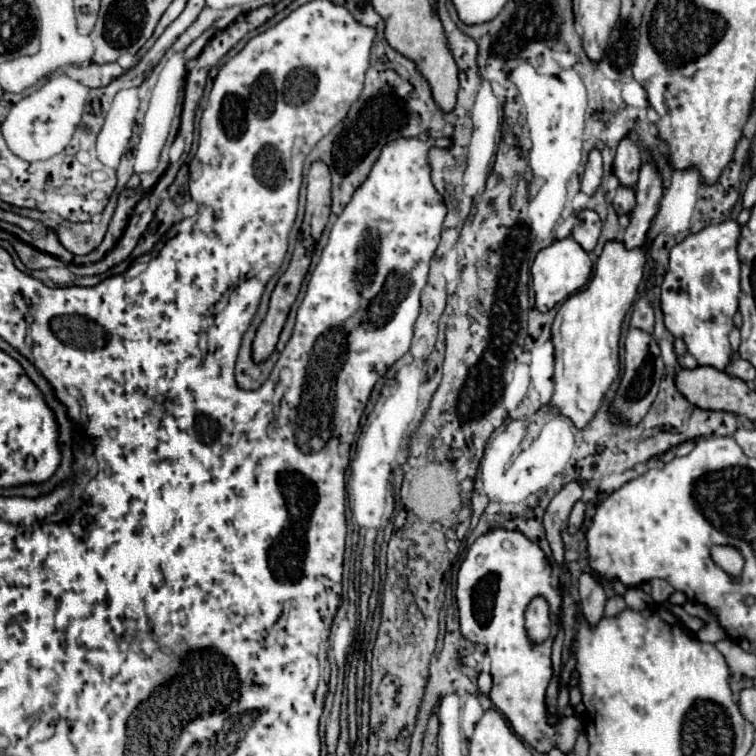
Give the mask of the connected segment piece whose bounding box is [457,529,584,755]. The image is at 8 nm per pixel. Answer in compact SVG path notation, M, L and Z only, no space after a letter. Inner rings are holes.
M493 529L481 535L469 547L459 569L457 605L463 637L487 647L493 677L489 697L493 705L509 719L515 733L533 749L539 753L549 753L553 747L557 747L567 755L573 749L577 733L583 730L584 724L573 715L555 725L548 723L545 691L549 679L553 677L551 643L561 623L561 587L541 547L519 531ZM535 595L543 595L547 599L553 621L551 637L541 645L531 645L523 619L525 607Z

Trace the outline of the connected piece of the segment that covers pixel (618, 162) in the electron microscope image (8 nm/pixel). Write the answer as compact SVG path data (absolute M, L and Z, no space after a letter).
M625 137L617 147L617 155L615 155L615 163L613 163L615 177L619 179L619 183L623 187L633 189L639 181L641 165L643 165L643 153L641 153L639 145L633 143L629 137Z

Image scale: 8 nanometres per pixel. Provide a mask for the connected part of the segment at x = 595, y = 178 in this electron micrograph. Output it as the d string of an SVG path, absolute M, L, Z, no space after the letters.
M593 149L589 153L587 165L585 165L585 173L583 173L583 179L581 179L581 191L585 195L593 195L597 191L597 187L601 185L601 177L603 177L601 153L597 149Z

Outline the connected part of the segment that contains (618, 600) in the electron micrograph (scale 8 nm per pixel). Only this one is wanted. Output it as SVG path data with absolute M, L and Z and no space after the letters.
M613 595L611 599L607 599L607 605L605 605L605 615L607 615L607 617L613 617L613 615L621 613L621 609L625 609L625 601L623 601L623 597Z

